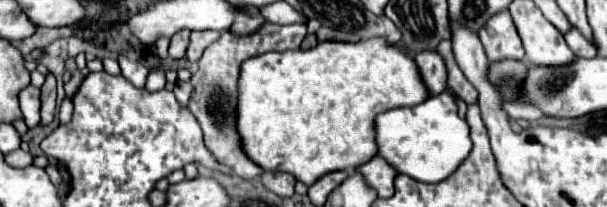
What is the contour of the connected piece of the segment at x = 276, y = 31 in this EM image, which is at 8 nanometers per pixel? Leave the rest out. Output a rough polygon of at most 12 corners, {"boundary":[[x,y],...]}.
{"boundary":[[305,24],[221,32],[191,76],[205,146],[241,178],[263,170],[237,132],[239,66],[299,50]]}

